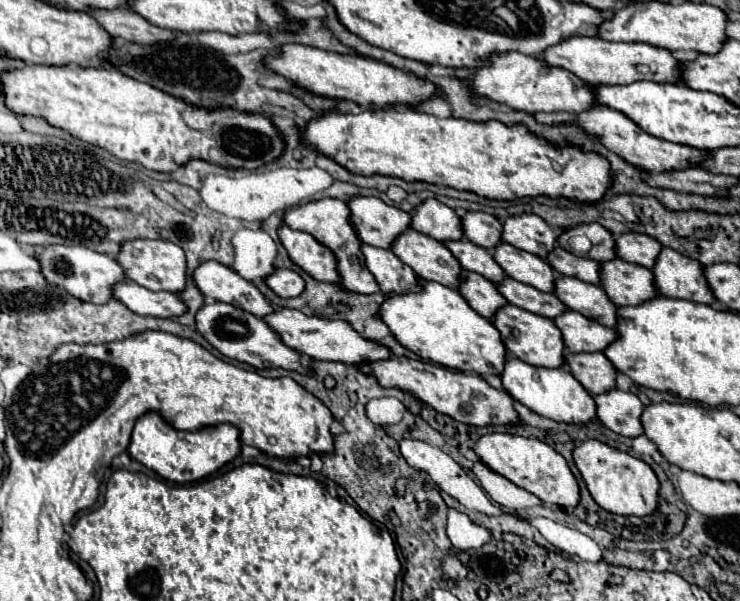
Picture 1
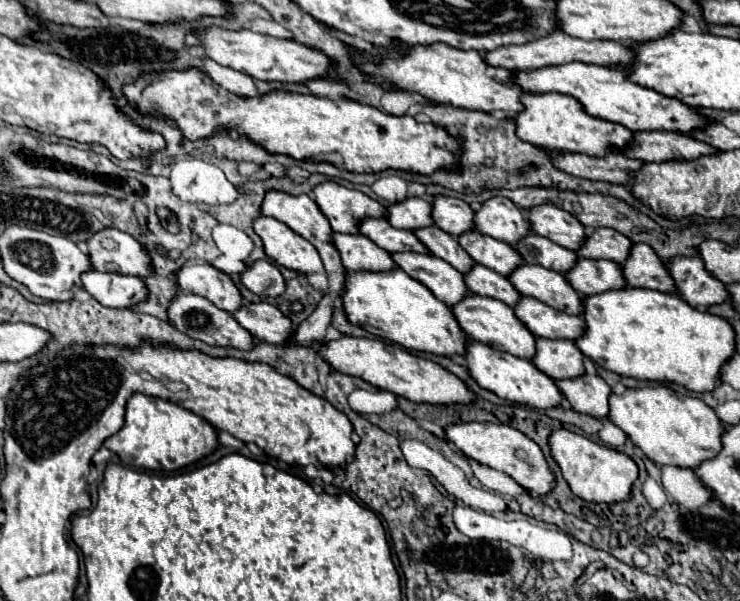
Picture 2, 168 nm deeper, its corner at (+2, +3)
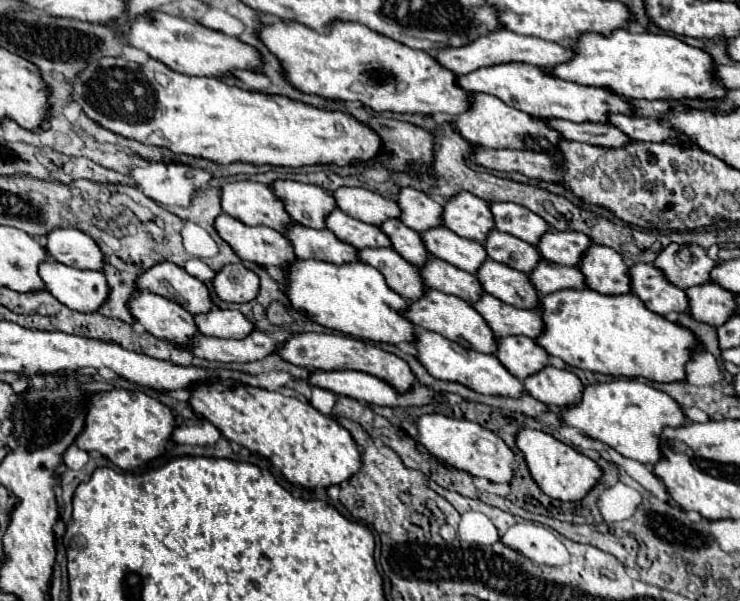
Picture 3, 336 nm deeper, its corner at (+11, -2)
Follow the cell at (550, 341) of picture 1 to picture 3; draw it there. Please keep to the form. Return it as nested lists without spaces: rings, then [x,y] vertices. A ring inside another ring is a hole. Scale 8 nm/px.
[[[428,289],[426,295],[416,301],[410,303],[410,307],[404,313],[416,327],[428,329],[428,331],[436,331],[444,337],[448,337],[450,341],[456,341],[468,349],[474,349],[478,353],[498,353],[498,339],[492,333],[492,329],[488,327],[488,323],[484,321],[484,317],[464,299],[456,297],[456,295],[446,295],[442,291],[436,289]]]

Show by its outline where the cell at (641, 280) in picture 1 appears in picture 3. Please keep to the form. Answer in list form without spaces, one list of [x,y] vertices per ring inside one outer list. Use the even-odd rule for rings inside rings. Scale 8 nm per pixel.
[[[542,259],[538,267],[530,273],[530,281],[542,295],[556,293],[562,289],[586,289],[584,275],[578,267],[556,265],[546,259]]]

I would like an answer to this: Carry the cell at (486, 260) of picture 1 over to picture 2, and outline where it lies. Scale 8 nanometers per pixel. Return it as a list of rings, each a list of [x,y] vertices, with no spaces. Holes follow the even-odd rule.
[[[425,226],[425,228],[413,230],[413,234],[427,246],[427,252],[431,256],[437,256],[437,258],[445,260],[455,270],[467,272],[473,266],[473,260],[459,246],[459,242],[451,234],[443,232],[441,228],[437,228],[437,226]]]

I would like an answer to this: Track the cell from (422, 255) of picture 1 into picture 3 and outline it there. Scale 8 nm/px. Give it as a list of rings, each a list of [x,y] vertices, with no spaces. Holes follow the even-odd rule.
[[[336,209],[334,213],[328,215],[326,227],[344,243],[354,245],[356,249],[366,249],[366,247],[392,247],[388,235],[374,225],[356,221],[354,217],[346,215],[344,211]]]

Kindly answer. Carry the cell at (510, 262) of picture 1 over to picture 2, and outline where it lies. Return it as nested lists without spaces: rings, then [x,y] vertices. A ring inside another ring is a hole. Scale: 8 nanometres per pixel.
[[[475,230],[463,232],[461,236],[457,236],[457,242],[473,258],[473,262],[483,264],[503,276],[507,276],[513,268],[523,264],[511,244],[505,244],[501,240],[493,240],[491,236],[479,234]]]

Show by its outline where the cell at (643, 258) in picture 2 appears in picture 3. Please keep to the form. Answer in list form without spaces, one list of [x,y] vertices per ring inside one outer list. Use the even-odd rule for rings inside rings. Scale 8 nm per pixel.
[[[592,245],[592,249],[584,253],[580,271],[586,277],[588,289],[594,289],[604,295],[632,293],[630,267],[626,265],[624,257],[612,247]]]

